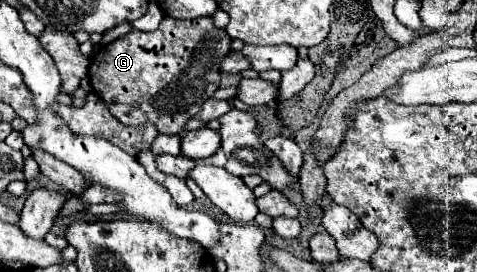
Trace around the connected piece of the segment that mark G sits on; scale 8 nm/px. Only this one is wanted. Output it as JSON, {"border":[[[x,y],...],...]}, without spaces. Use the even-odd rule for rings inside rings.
{"border":[[[163,17],[161,25],[147,33],[147,31],[131,31],[117,41],[101,47],[89,65],[89,81],[93,91],[105,101],[111,115],[117,117],[127,127],[137,125],[155,125],[159,133],[177,135],[183,131],[185,123],[201,109],[201,103],[209,97],[209,91],[219,87],[219,71],[217,63],[231,51],[229,49],[231,37],[213,25],[211,17],[201,17],[193,21],[179,21]]]}

